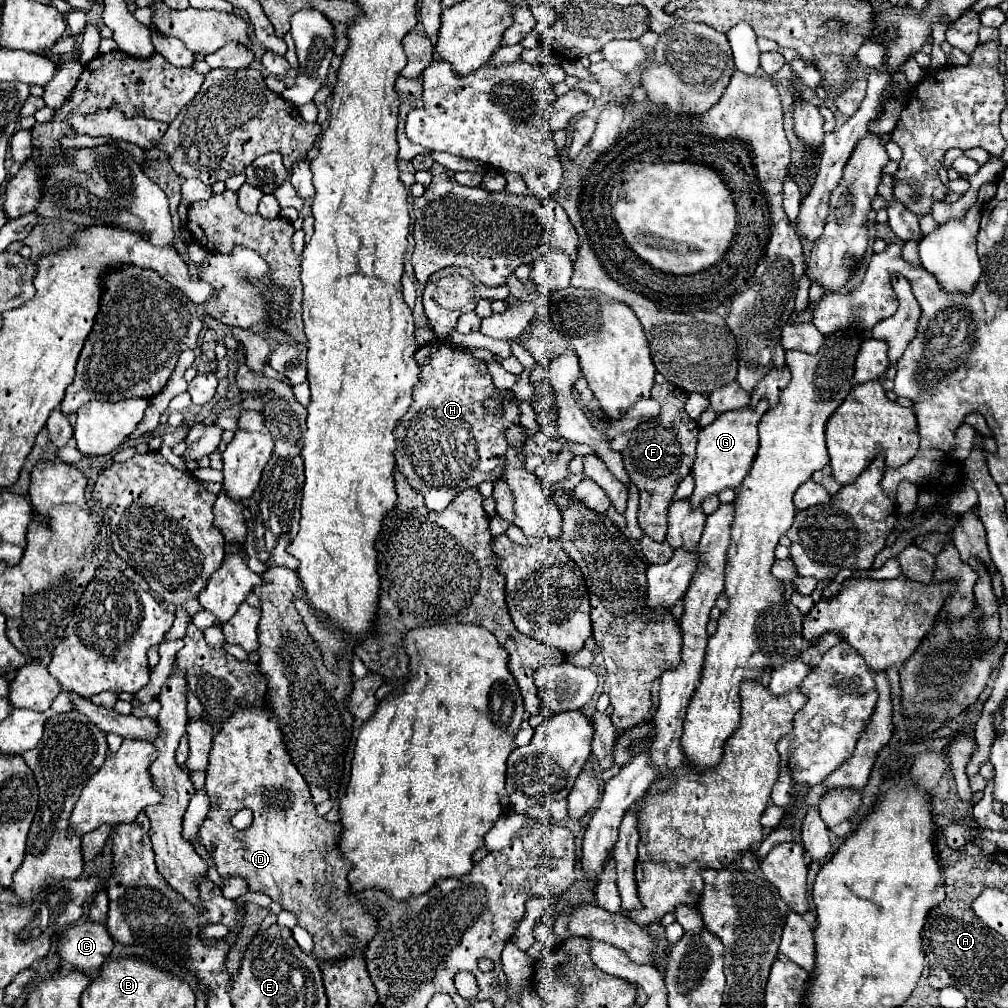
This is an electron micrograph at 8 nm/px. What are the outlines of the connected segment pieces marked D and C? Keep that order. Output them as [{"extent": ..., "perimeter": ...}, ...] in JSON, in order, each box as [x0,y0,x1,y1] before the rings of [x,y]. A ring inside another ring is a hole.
[{"extent":[198,706,378,960],"perimeter":[[[240,706],[232,712],[230,720],[220,726],[220,732],[214,736],[210,750],[210,764],[206,770],[206,790],[210,798],[218,798],[218,808],[210,810],[206,820],[200,826],[198,838],[206,852],[214,858],[216,870],[222,878],[242,876],[250,890],[264,892],[276,900],[284,910],[290,910],[298,916],[298,926],[306,928],[314,938],[314,956],[322,960],[340,960],[352,950],[366,950],[368,940],[376,934],[378,922],[362,910],[362,904],[356,896],[346,894],[350,884],[346,880],[352,864],[342,856],[338,842],[342,824],[328,822],[318,816],[312,802],[308,784],[304,782],[298,768],[294,768],[286,744],[282,742],[282,728],[278,716],[268,708],[246,708]],[[240,808],[250,808],[254,822],[248,830],[236,830],[230,824],[230,818]]]},{"extent":[58,922,112,974],"perimeter":[[[78,922],[58,938],[58,954],[66,966],[84,974],[96,974],[112,952],[112,938],[100,922]]]}]

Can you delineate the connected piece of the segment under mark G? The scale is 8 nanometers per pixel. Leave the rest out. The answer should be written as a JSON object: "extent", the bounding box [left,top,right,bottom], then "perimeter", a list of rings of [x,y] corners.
{"extent":[690,398,768,506],"perimeter":[[[762,398],[756,406],[724,412],[712,424],[700,428],[696,460],[692,468],[696,480],[696,488],[690,496],[692,506],[700,506],[708,494],[718,494],[724,488],[738,488],[742,484],[758,452],[758,422],[766,410],[768,410],[768,400]]]}

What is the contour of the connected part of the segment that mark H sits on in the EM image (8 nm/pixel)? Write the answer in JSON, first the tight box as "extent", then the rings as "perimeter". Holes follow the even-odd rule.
{"extent":[394,340,518,510],"perimeter":[[[434,340],[414,354],[420,366],[420,382],[414,388],[414,404],[396,424],[394,434],[398,448],[394,452],[396,468],[406,476],[410,486],[424,496],[424,504],[430,510],[444,510],[454,496],[462,490],[478,486],[488,480],[494,482],[504,472],[504,458],[508,450],[508,442],[504,438],[504,430],[512,424],[518,424],[518,403],[511,390],[500,391],[494,388],[492,376],[482,360],[476,360],[470,352],[460,352],[456,346],[448,342]],[[488,398],[502,400],[502,410],[498,414],[484,408]]]}

